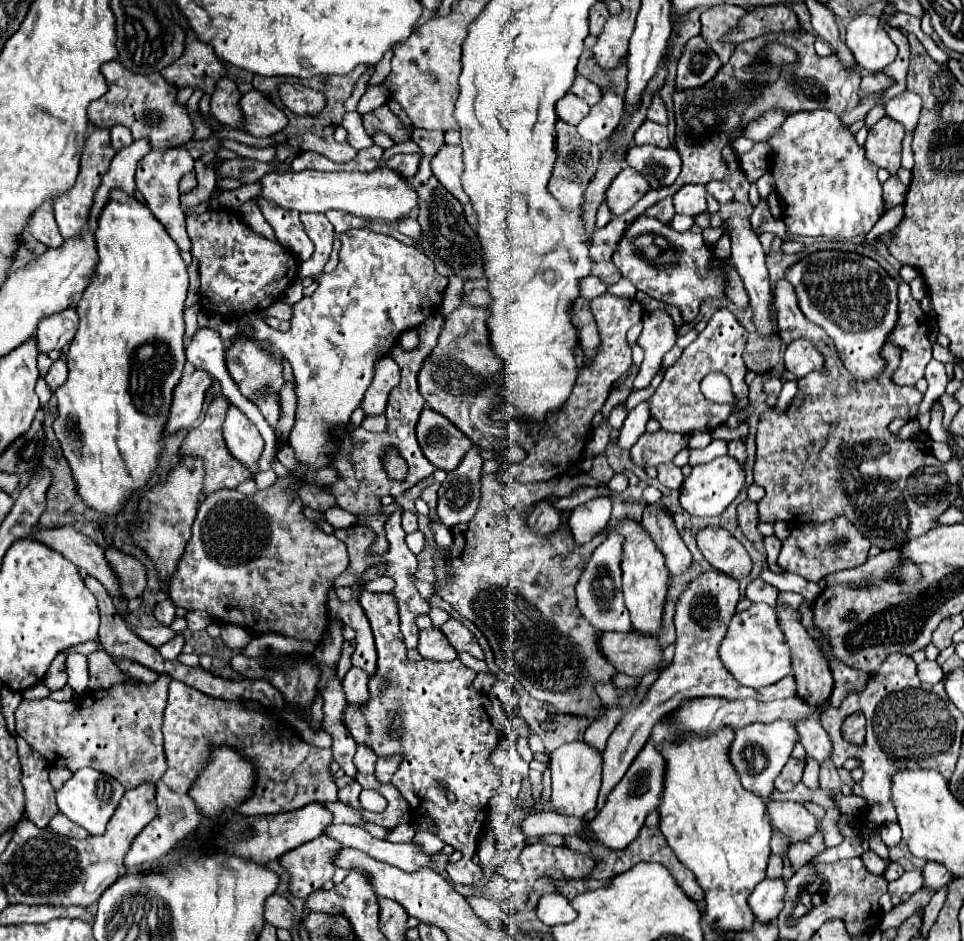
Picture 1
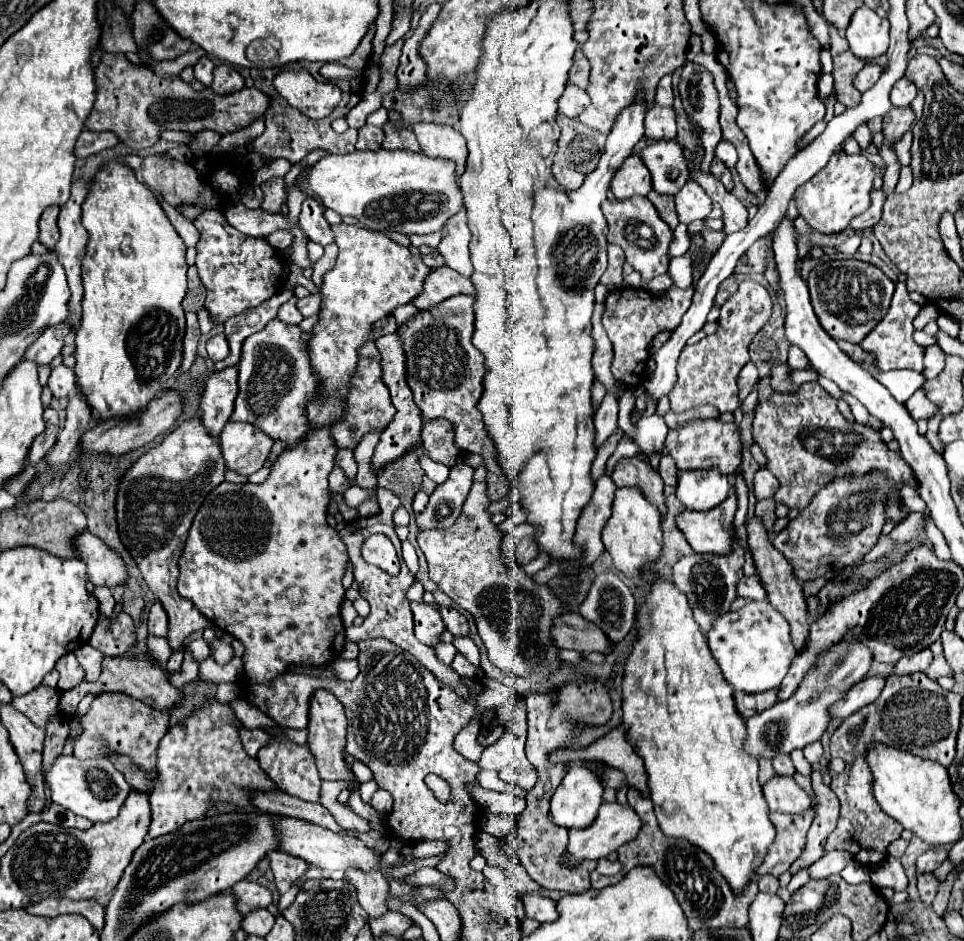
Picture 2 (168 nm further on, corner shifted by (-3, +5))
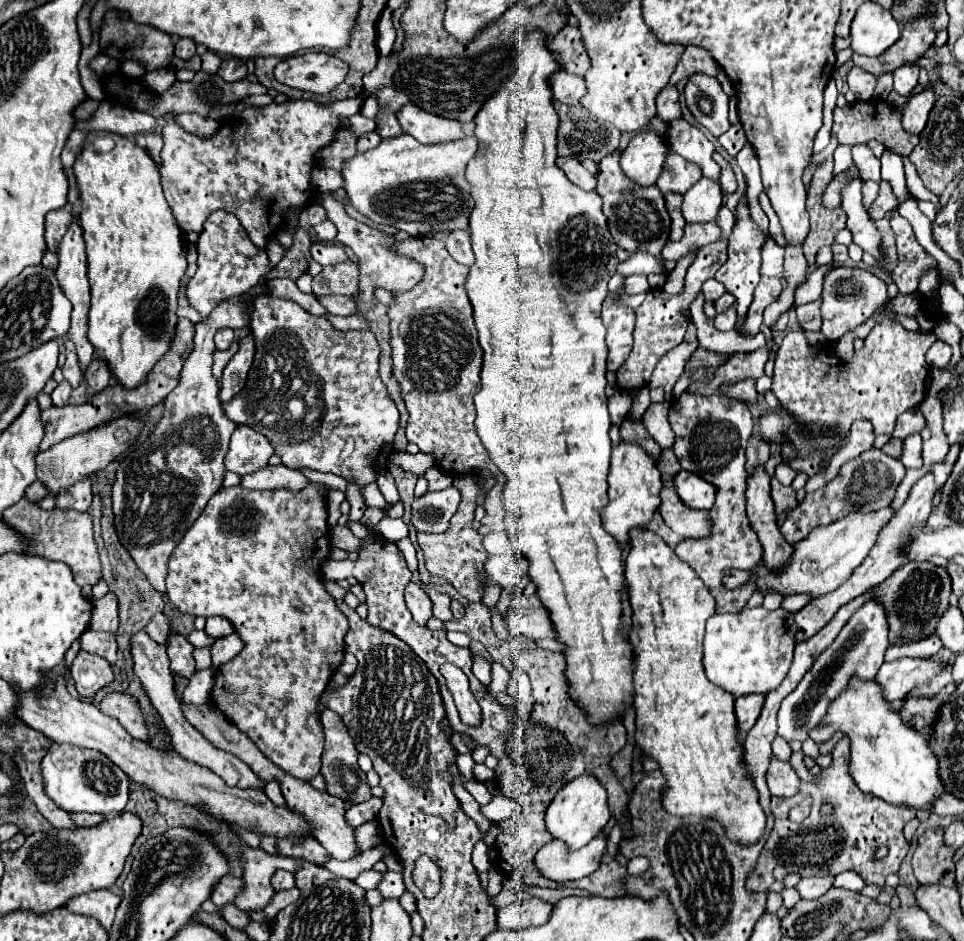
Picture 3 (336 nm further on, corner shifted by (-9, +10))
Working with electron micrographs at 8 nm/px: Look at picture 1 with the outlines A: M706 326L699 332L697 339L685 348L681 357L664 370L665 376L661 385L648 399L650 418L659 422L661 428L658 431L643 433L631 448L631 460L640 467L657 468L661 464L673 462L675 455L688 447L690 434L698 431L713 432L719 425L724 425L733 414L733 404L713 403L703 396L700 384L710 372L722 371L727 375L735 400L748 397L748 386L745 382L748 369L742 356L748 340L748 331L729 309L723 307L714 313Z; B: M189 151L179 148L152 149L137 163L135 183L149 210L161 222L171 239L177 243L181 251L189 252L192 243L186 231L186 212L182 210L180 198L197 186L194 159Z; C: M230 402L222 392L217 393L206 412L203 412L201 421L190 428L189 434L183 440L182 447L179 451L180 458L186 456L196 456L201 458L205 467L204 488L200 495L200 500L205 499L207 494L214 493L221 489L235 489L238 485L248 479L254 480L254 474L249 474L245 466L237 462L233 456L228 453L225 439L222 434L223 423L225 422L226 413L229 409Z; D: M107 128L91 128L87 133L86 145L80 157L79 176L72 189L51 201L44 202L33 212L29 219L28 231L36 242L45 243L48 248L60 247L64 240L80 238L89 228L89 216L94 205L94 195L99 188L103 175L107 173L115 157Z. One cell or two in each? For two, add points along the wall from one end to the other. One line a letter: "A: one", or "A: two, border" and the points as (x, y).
A: two, border (661, 428), (674, 432), (684, 432), (689, 435)
B: two, border (193, 170), (187, 172), (179, 180), (178, 190), (181, 194)
C: one
D: two, border (51, 201), (57, 230), (64, 239)

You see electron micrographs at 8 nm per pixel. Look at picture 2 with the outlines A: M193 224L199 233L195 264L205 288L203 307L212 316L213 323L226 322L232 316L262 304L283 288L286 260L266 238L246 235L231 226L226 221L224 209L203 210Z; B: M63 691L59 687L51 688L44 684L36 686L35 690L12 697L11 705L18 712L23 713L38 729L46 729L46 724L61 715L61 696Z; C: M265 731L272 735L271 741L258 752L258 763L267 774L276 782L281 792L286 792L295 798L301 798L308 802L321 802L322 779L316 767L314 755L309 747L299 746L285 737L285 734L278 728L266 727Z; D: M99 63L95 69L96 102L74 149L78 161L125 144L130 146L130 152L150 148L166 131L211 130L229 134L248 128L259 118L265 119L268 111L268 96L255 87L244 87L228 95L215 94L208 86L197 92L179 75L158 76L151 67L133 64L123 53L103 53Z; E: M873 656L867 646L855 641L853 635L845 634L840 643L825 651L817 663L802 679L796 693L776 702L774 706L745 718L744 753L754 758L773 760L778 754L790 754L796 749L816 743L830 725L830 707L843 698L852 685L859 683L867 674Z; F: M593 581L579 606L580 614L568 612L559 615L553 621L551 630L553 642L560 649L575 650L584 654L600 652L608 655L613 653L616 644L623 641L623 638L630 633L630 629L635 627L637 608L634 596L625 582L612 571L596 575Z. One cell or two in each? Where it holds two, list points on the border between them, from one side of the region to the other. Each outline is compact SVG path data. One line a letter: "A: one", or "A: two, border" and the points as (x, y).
A: one
B: one
C: one
D: two, border (85, 129), (111, 131), (119, 137), (122, 144)
E: one
F: two, border (580, 613), (583, 617), (593, 621), (615, 644)

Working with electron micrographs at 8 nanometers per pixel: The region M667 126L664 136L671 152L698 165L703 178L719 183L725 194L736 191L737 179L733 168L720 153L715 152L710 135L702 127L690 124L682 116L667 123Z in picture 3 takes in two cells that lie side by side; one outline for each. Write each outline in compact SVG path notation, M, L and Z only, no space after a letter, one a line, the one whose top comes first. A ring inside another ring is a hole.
M682 116L679 120L667 123L667 126L664 136L671 152L698 165L703 178L717 182L720 172L719 166L713 159L715 145L711 142L710 135L702 127L682 119Z
M713 153L714 162L719 166L720 177L717 183L719 183L721 191L725 194L731 194L736 191L737 179L733 168L730 167L729 162L718 153Z

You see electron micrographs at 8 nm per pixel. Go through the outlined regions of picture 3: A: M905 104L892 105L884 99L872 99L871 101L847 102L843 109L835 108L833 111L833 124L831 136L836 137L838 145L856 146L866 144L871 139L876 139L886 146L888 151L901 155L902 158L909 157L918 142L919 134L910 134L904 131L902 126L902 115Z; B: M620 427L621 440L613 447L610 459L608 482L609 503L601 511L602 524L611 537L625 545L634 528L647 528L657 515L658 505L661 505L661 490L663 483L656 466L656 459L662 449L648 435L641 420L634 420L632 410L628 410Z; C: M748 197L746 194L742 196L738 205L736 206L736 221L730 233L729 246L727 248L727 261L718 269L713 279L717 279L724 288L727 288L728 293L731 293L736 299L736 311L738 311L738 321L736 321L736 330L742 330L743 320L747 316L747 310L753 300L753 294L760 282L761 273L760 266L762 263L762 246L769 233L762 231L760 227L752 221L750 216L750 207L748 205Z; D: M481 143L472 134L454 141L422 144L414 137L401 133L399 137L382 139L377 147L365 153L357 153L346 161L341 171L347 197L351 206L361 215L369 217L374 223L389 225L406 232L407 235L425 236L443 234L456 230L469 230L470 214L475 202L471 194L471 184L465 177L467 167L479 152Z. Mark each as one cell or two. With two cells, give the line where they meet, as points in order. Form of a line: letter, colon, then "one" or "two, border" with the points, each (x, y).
A: one
B: two, border (621, 439), (624, 438), (637, 442), (655, 460)
C: one
D: one

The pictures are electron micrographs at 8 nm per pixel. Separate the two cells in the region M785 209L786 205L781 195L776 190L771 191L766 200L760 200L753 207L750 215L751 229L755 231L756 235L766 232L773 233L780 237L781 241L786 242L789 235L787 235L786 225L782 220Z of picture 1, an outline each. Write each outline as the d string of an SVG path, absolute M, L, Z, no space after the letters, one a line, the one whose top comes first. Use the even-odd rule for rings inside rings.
M776 190L771 191L771 194L767 197L767 203L769 207L770 214L773 216L773 219L782 219L785 215L784 211L786 205L784 199L781 198L781 195L778 194Z
M760 200L750 215L751 229L755 231L756 235L761 233L773 233L775 236L780 237L781 241L787 241L789 235L787 235L786 225L782 219L773 219L770 214L767 200Z

